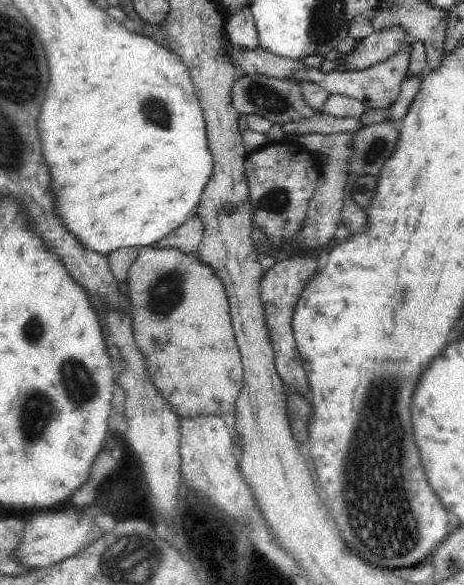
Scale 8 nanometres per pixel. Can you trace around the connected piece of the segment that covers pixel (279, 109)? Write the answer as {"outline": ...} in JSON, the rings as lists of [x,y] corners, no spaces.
{"outline":[[[246,75],[237,78],[233,83],[233,106],[241,115],[255,114],[271,121],[272,124],[299,123],[320,113],[309,106],[300,90],[300,84],[294,80],[281,80],[262,75]]]}

